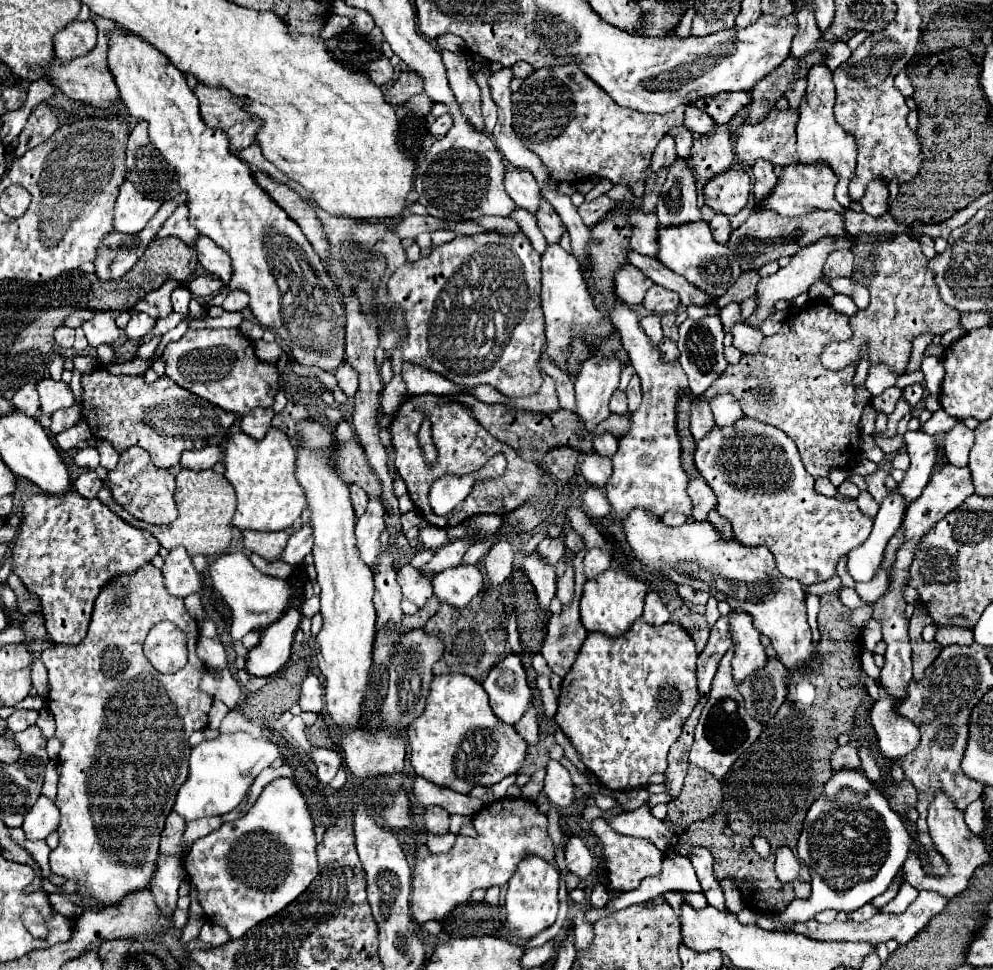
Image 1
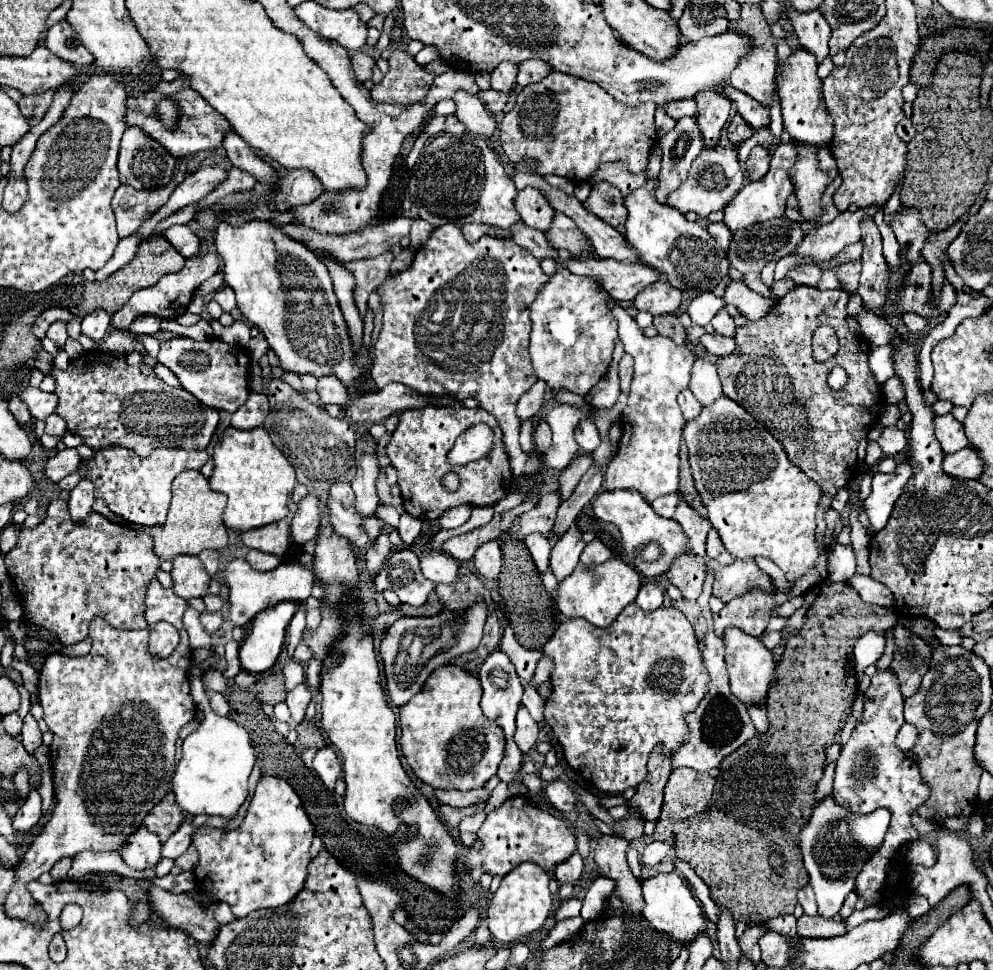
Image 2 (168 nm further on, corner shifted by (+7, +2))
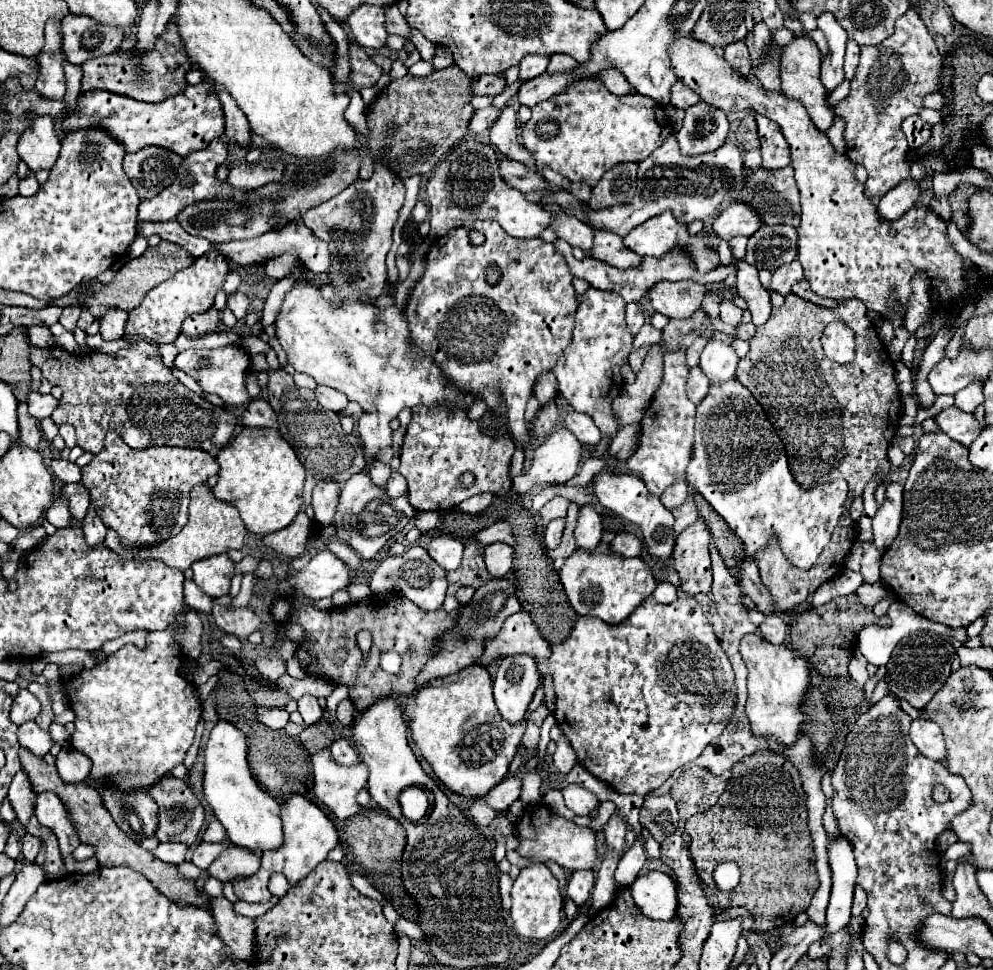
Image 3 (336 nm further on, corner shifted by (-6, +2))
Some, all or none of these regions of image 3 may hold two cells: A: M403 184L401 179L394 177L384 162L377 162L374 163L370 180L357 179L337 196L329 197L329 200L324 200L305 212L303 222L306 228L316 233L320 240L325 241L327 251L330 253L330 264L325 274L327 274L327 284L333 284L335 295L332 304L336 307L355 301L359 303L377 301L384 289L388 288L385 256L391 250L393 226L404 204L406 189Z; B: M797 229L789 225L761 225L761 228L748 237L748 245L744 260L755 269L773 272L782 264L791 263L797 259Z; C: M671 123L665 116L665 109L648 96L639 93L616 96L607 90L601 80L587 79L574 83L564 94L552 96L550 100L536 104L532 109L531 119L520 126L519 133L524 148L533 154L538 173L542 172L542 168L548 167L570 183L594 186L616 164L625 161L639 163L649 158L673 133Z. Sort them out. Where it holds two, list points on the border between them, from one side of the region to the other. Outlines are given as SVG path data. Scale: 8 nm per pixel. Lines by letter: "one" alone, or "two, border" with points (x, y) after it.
A: one
B: one
C: one

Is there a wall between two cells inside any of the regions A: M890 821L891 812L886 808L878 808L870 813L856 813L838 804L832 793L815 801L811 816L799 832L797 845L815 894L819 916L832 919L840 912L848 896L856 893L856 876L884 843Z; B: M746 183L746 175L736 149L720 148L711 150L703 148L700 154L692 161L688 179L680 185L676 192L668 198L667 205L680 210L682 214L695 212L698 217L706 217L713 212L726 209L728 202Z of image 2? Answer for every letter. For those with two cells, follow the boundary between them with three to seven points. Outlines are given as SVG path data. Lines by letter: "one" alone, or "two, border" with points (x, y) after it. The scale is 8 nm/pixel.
A: one
B: one

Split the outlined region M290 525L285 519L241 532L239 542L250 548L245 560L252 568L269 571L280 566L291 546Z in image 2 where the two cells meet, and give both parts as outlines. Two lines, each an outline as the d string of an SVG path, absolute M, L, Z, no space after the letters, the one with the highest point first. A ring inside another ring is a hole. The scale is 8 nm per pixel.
M285 519L267 524L267 526L253 528L253 530L245 530L241 532L239 542L250 549L284 558L291 546L289 539L290 525L291 523Z
M250 549L245 560L249 562L255 570L269 571L280 566L283 558L274 554L260 552L260 550Z

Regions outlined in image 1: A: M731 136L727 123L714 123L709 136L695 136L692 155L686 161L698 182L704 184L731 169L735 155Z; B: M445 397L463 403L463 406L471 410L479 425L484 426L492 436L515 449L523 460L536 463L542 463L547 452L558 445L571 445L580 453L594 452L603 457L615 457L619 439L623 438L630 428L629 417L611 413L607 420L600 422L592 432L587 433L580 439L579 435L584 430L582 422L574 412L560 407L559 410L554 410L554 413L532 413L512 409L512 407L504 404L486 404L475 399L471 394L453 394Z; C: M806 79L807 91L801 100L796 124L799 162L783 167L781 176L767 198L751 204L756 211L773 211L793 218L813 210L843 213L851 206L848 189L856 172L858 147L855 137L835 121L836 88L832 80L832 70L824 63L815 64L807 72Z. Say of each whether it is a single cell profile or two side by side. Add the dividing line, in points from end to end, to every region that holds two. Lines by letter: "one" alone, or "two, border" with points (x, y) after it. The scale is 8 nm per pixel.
A: one
B: two, border (618, 440), (611, 433), (598, 433), (591, 443), (592, 451)
C: two, border (799, 162), (809, 163), (824, 160), (835, 174), (834, 198), (846, 208)

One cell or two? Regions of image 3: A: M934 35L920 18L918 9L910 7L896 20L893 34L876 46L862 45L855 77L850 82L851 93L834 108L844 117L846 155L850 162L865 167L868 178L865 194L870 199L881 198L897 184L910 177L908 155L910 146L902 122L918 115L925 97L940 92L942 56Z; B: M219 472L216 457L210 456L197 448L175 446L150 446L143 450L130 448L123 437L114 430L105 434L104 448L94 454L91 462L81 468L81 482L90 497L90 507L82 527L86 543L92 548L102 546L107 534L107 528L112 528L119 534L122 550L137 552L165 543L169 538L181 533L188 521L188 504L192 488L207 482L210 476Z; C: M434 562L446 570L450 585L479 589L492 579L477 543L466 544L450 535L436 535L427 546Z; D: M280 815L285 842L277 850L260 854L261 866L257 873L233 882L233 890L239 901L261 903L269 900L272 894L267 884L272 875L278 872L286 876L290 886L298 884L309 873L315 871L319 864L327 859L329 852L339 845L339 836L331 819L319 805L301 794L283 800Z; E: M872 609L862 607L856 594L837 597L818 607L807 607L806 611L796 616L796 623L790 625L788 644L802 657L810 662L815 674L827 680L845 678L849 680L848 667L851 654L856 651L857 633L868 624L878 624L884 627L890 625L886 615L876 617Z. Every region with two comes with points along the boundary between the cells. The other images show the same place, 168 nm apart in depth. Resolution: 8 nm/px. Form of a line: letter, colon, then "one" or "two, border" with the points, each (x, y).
A: one
B: two, border (90, 507), (96, 512), (106, 528)
C: two, border (465, 544), (460, 563), (446, 573)
D: one
E: one

